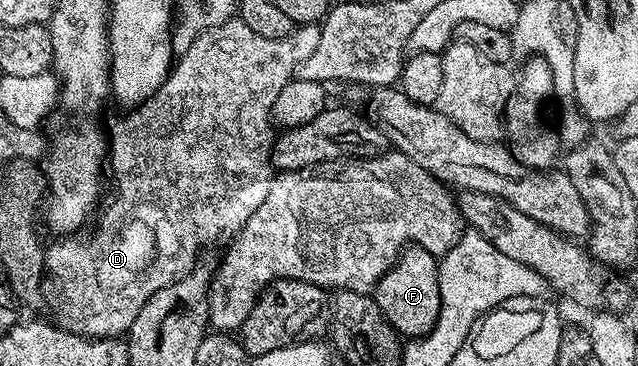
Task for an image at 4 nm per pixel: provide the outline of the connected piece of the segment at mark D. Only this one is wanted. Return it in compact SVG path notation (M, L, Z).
M231 20L216 28L208 28L200 36L196 36L196 40L192 40L187 50L177 55L170 75L166 77L164 84L160 84L158 91L146 102L133 107L127 113L130 114L127 118L122 118L115 124L114 131L109 131L108 134L108 170L109 173L110 170L114 173L114 191L105 195L97 211L96 221L93 223L94 235L91 238L66 236L45 247L44 282L48 287L49 297L51 294L52 297L58 298L54 302L53 321L61 329L69 334L79 334L81 338L116 338L125 335L132 328L132 320L140 316L140 308L144 308L144 304L148 304L148 300L152 300L152 296L156 296L160 288L168 288L168 284L178 281L194 269L199 261L198 249L201 246L210 246L213 242L225 243L233 239L243 224L250 219L252 212L256 212L256 208L264 204L270 181L276 176L276 171L270 164L270 150L274 147L276 137L276 129L274 130L273 124L270 123L270 116L272 120L272 111L277 104L277 97L284 91L284 86L295 77L302 62L308 60L312 52L316 52L316 44L320 44L321 35L322 28L318 24L299 25L286 38L265 38L257 32L252 32L252 28L248 28L248 24L240 20Z

